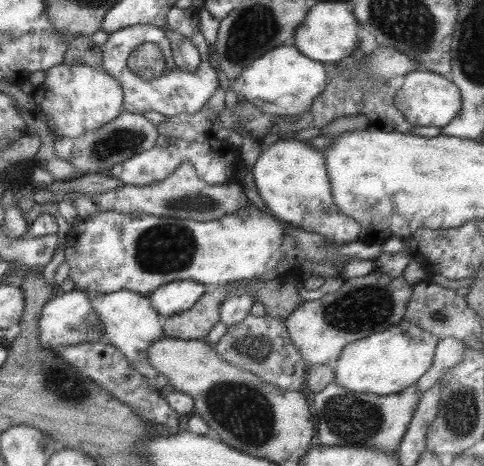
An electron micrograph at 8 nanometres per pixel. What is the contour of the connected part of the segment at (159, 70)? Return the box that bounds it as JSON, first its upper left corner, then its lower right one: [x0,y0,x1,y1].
[127,43,166,80]

